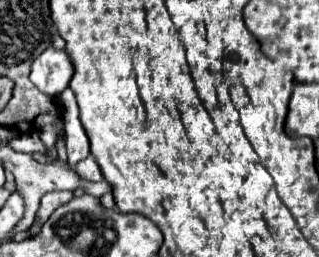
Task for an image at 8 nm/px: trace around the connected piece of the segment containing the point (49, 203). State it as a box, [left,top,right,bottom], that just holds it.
[30,191,72,235]

